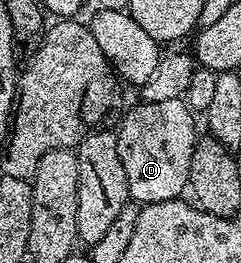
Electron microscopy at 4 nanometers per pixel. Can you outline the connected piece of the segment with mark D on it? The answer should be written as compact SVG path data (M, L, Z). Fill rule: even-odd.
M180 97L142 101L135 109L129 109L117 122L116 132L120 163L124 163L124 175L128 175L130 200L143 206L181 198L190 183L192 151L196 140L195 114Z

